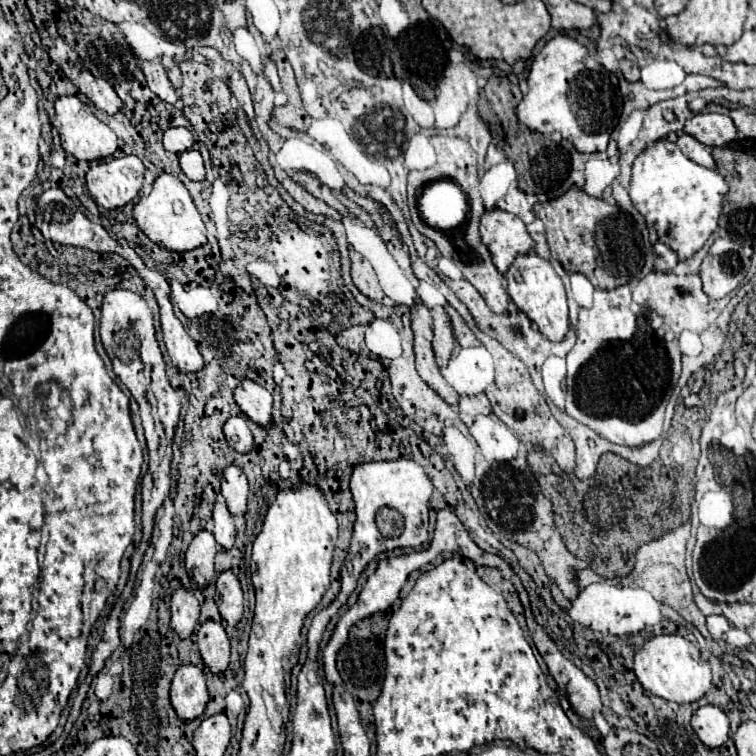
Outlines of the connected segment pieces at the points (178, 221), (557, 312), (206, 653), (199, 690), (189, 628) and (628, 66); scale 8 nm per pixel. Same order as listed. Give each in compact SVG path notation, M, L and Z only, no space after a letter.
M161 174L149 196L141 196L141 200L133 208L133 218L141 232L151 238L157 246L169 252L187 252L203 246L207 242L207 228L201 220L199 210L193 204L183 182L173 174Z
M517 254L509 270L505 272L507 278L507 292L515 306L527 314L531 322L537 322L543 336L553 342L565 338L569 330L569 314L567 314L567 296L561 278L553 270L551 262L537 256L537 254Z
M207 620L205 624L201 624L197 632L197 644L199 644L201 660L213 674L221 674L227 670L229 638L223 624L217 624L213 620Z
M187 664L179 666L171 682L171 706L181 722L203 716L207 706L207 682L201 668Z
M179 588L171 598L171 628L179 638L189 638L199 624L199 602L187 590Z
M619 60L619 68L627 80L639 80L639 66L631 60Z

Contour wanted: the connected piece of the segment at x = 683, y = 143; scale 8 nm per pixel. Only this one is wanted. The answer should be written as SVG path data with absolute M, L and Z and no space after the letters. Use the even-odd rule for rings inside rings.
M679 134L679 138L677 138L675 144L677 144L679 150L681 150L687 158L691 158L693 162L697 162L697 164L701 164L701 166L705 166L705 168L715 168L715 160L713 160L713 156L711 156L711 148L705 146L705 144L701 144L701 142L695 140L693 136L689 136L689 134Z

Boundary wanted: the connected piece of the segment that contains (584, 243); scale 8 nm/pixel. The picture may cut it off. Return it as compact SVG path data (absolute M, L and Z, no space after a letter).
M571 186L563 196L555 198L555 200L533 206L533 214L537 218L541 218L545 224L545 234L547 234L551 254L563 264L563 268L567 272L585 274L591 280L591 284L601 290L613 290L613 288L621 286L621 280L617 280L605 268L601 268L600 260L597 261L595 228L597 228L597 220L603 220L605 216L609 216L609 212L617 212L617 208L609 208L609 204L605 200L589 196L587 192L583 192L577 186Z

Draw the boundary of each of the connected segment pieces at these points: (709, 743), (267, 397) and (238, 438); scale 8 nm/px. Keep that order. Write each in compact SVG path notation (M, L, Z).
M713 704L701 706L695 710L691 718L691 726L697 734L697 738L707 746L707 748L719 748L727 742L727 732L729 732L729 720L725 712Z
M243 380L235 390L235 402L239 404L241 412L255 422L257 426L269 430L273 424L273 396L259 384L251 380Z
M233 416L225 422L225 438L233 450L247 454L253 448L253 436L247 422L241 416Z

